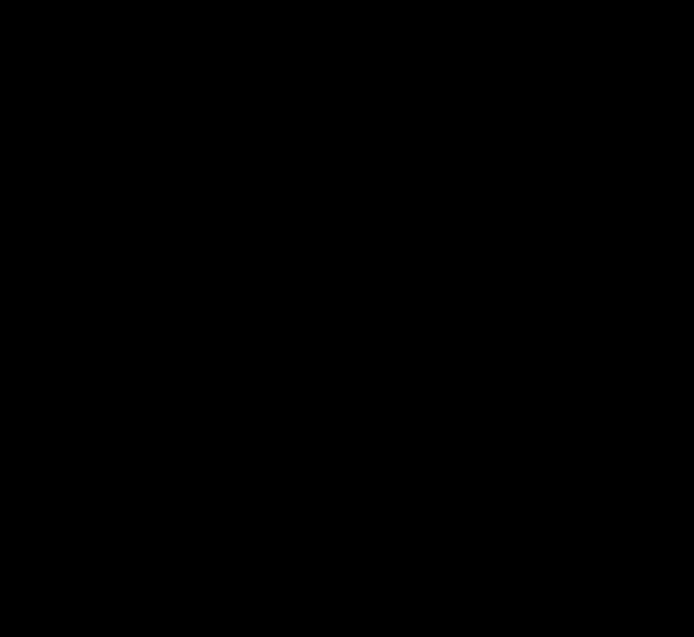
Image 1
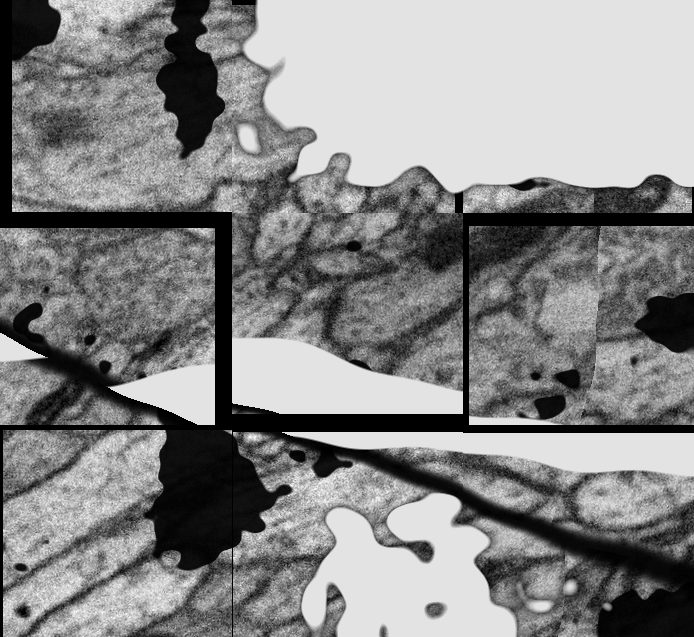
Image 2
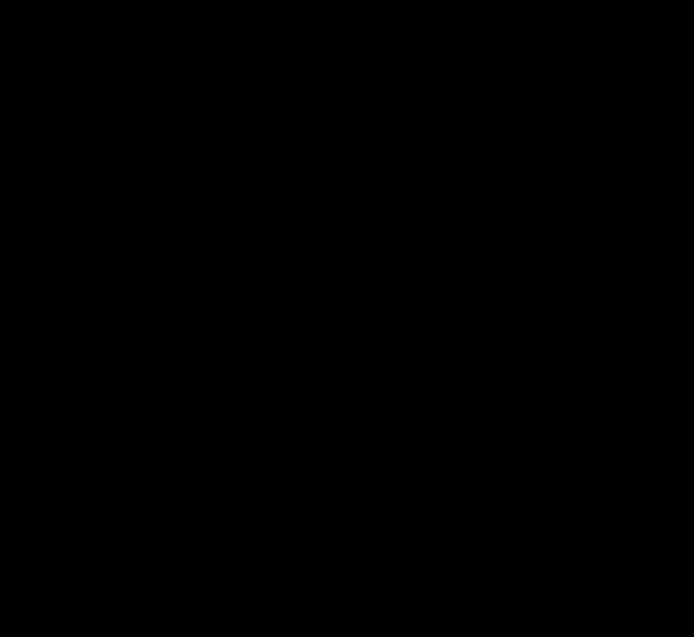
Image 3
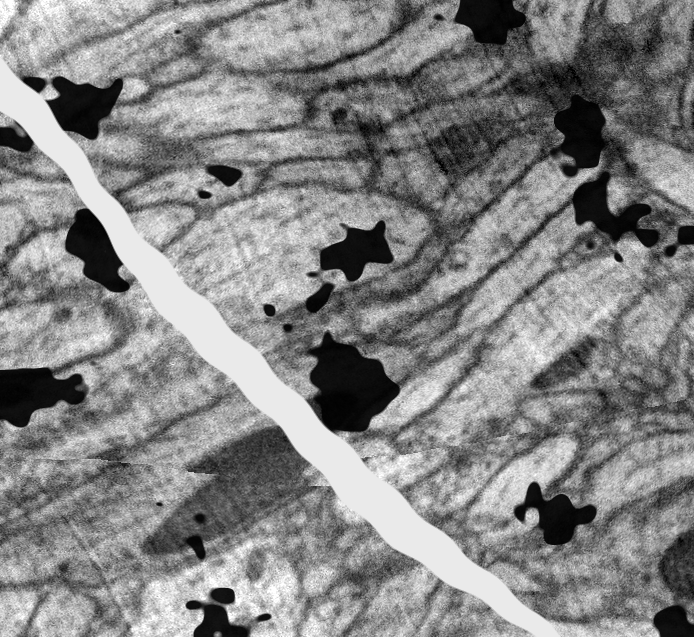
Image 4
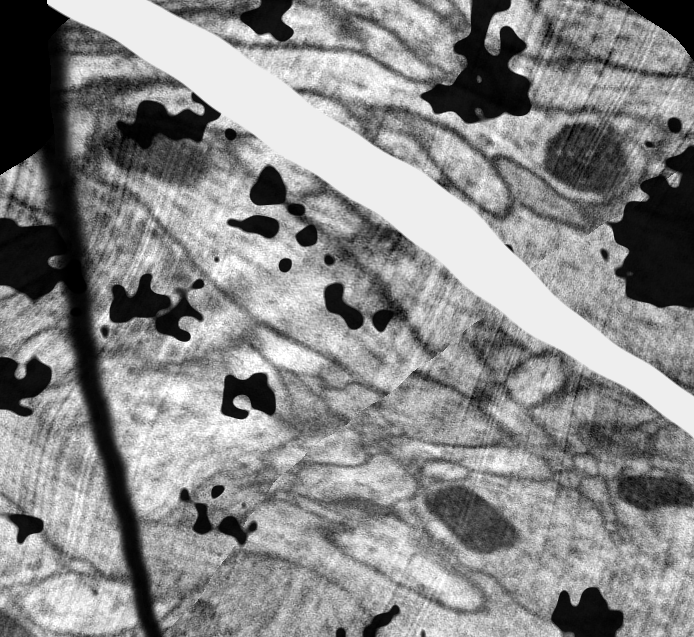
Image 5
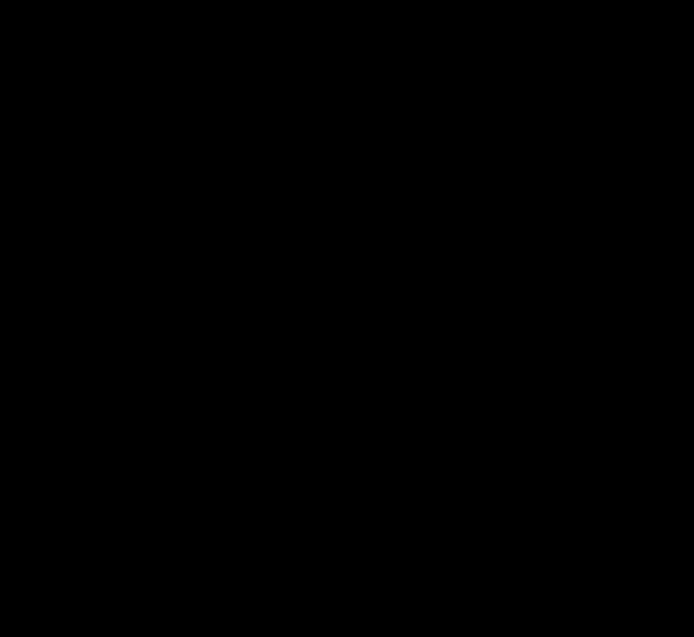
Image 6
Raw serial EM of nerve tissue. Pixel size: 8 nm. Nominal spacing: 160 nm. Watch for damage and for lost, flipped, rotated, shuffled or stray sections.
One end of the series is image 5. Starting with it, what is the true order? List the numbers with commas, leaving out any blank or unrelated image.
5, 2, 4

